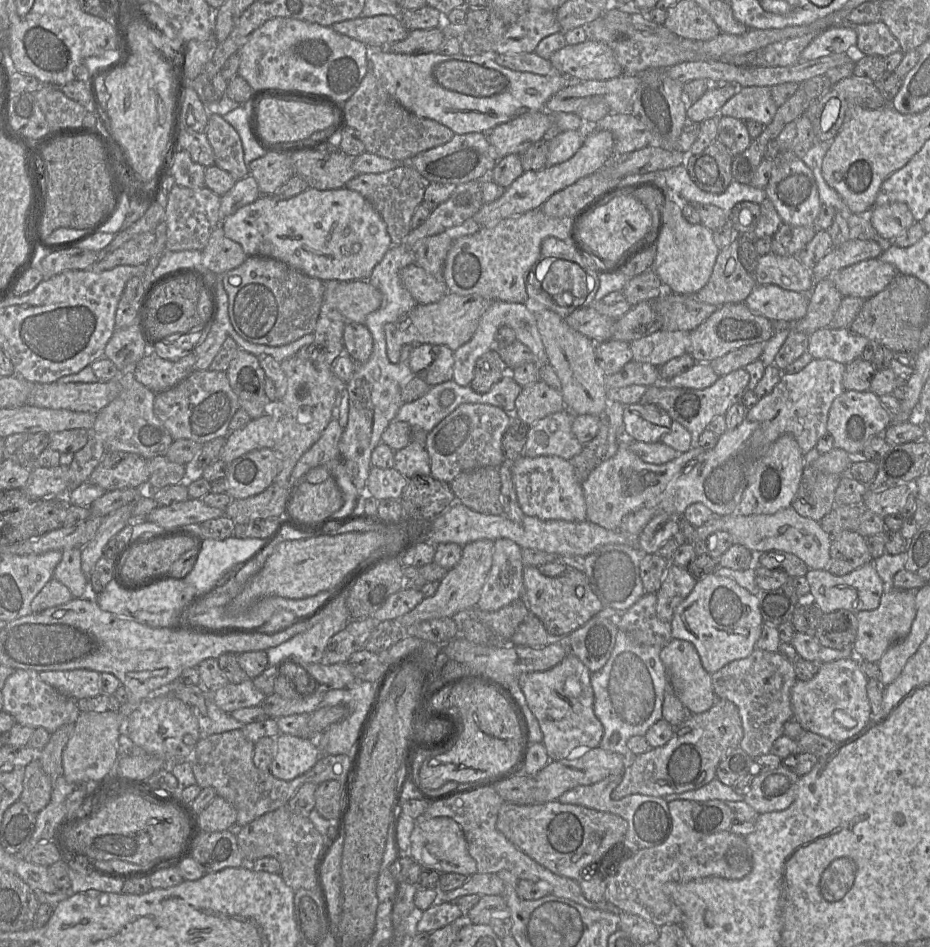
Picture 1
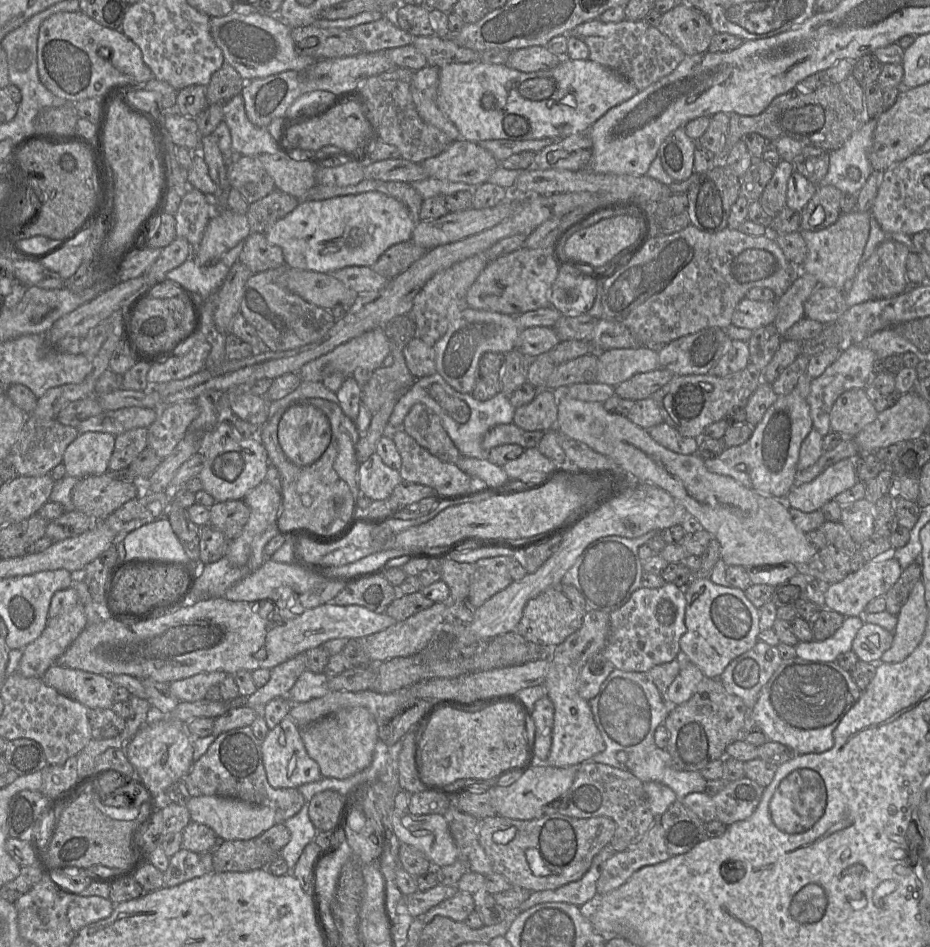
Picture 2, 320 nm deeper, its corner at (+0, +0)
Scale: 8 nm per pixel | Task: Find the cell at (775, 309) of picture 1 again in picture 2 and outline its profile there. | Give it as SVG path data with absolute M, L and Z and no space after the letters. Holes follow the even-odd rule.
M743 298L736 306L731 324L754 331L774 322L777 300L756 301Z

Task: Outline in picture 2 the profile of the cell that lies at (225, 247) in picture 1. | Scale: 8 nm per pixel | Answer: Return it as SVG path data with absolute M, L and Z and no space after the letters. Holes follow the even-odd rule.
M252 232L245 239L238 260L246 265L253 274L285 265L282 249L270 244L265 233L260 232Z

